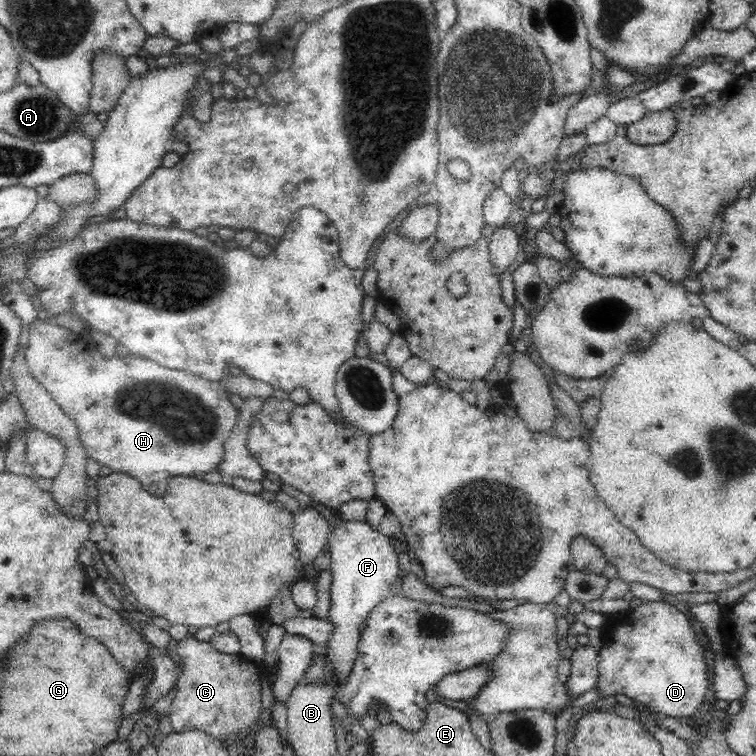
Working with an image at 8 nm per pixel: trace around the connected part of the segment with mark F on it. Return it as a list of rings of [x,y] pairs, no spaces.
[[[339,519],[329,535],[326,551],[331,558],[331,601],[328,619],[334,623],[334,632],[328,640],[329,648],[327,668],[336,673],[340,688],[346,682],[357,655],[357,644],[360,640],[358,628],[366,621],[372,610],[386,599],[388,590],[398,580],[399,566],[397,561],[399,549],[395,544],[379,534],[377,529],[366,521],[344,521]]]

